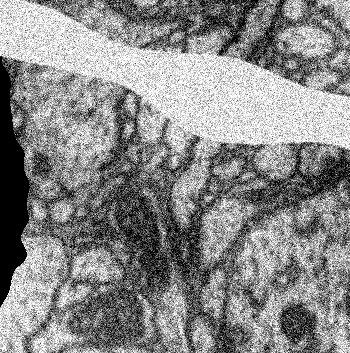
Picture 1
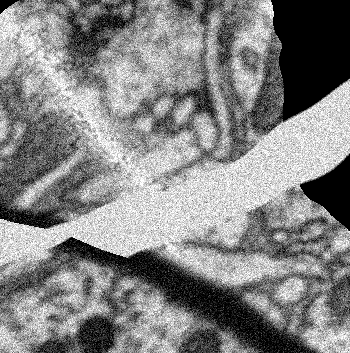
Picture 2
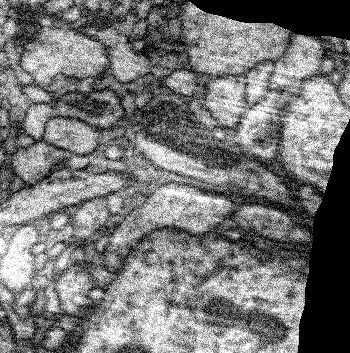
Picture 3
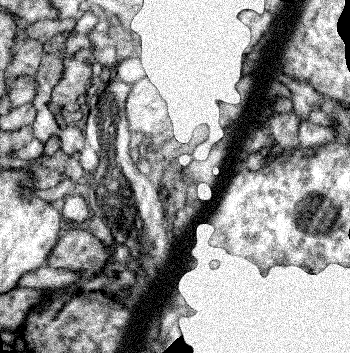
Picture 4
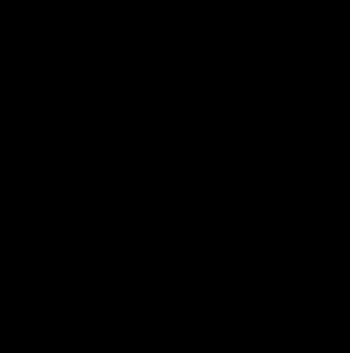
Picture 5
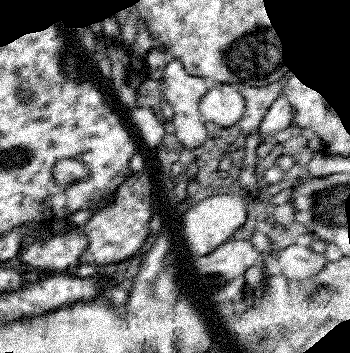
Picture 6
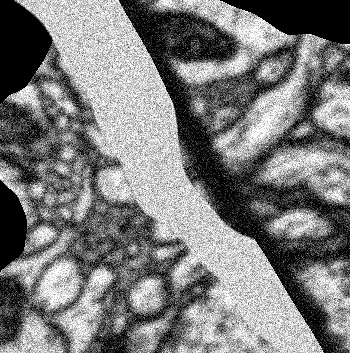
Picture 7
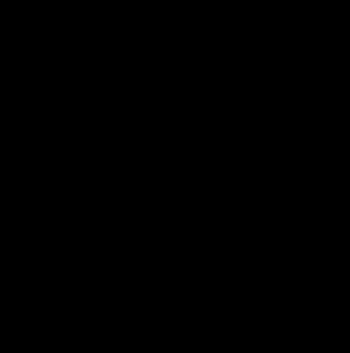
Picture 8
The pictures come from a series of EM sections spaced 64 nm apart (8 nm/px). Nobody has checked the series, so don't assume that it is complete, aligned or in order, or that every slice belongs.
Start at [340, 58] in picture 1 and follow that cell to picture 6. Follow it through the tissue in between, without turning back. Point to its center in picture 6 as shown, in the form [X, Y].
[155, 61]

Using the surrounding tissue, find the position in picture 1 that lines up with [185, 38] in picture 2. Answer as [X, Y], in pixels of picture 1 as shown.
[100, 27]

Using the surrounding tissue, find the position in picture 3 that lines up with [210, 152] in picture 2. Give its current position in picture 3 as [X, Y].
[37, 138]

